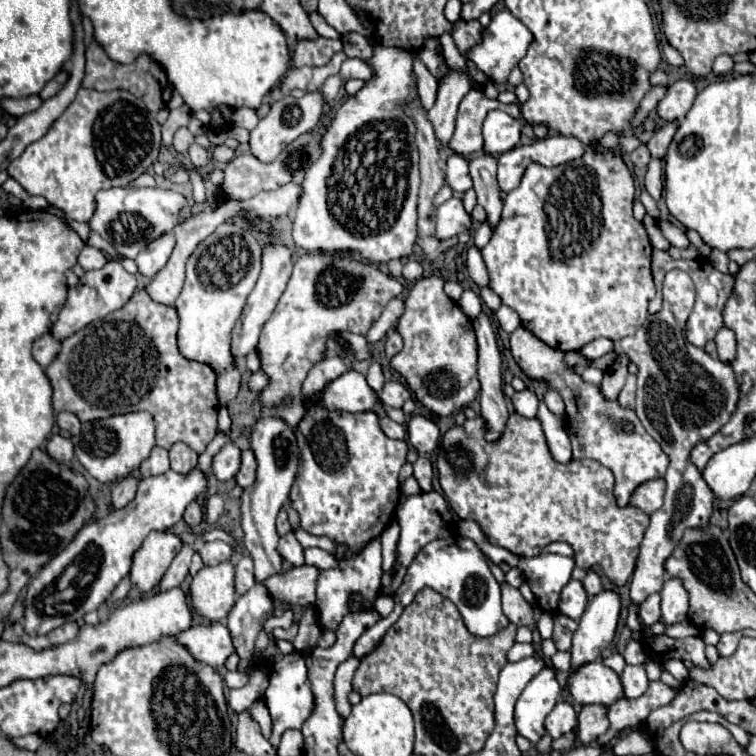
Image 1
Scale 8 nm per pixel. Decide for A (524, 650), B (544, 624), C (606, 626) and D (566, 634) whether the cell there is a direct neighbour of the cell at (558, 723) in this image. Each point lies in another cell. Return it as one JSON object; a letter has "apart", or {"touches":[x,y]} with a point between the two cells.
{"A":"apart","B":"apart","C":"apart","D":"apart"}

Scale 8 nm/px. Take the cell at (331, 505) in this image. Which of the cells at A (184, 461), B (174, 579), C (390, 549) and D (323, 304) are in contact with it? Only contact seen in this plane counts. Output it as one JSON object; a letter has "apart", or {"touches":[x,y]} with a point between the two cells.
{"A":"apart","B":"apart","C":{"touches":[386,528]},"D":{"touches":[302,417]}}

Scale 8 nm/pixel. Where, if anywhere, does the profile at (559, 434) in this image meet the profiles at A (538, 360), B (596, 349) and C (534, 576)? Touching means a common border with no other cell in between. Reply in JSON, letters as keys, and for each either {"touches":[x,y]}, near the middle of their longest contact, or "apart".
{"A":{"touches":[569,437]},"B":"apart","C":"apart"}

